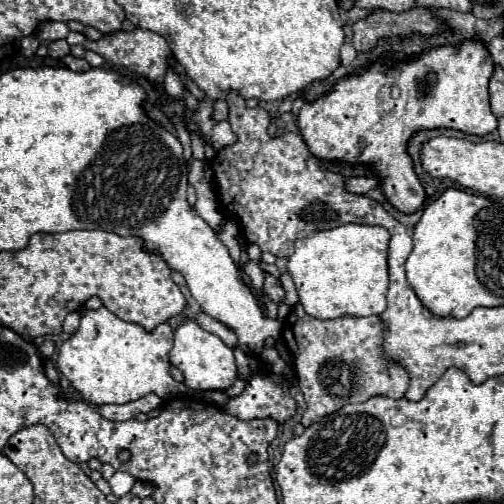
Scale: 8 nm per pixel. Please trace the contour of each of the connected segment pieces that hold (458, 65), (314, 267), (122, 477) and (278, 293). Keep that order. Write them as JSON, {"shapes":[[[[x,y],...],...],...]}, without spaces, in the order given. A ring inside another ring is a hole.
{"shapes":[[[[465,41],[457,47],[435,47],[409,63],[373,63],[367,71],[343,77],[337,85],[315,103],[305,103],[299,113],[299,131],[309,151],[323,161],[341,165],[367,165],[379,179],[385,199],[401,213],[415,213],[425,203],[425,191],[413,171],[407,153],[409,139],[421,129],[455,129],[467,135],[487,135],[497,129],[497,117],[489,109],[487,83],[493,75],[493,59],[481,41]]],[[[341,225],[329,231],[317,231],[305,239],[297,239],[293,255],[287,259],[287,273],[291,275],[299,301],[311,317],[337,319],[341,315],[379,315],[387,301],[387,245],[389,231],[371,225]]],[[[117,471],[117,473],[109,479],[109,487],[111,487],[111,493],[113,493],[115,497],[127,495],[127,493],[131,491],[133,483],[135,483],[135,479],[133,479],[129,473],[121,473],[121,471]]],[[[265,275],[265,285],[263,285],[263,293],[271,299],[271,301],[275,301],[275,303],[281,303],[283,301],[283,297],[285,297],[285,291],[283,291],[283,287],[281,287],[281,283],[273,277],[273,275]]]]}

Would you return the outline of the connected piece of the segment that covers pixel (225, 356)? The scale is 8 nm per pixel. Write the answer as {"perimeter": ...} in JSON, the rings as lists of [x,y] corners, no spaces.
{"perimeter":[[[187,321],[175,331],[175,343],[169,351],[171,363],[183,373],[185,385],[191,391],[215,391],[229,389],[237,379],[237,365],[233,349],[229,349],[217,335],[203,331],[195,321]]]}

